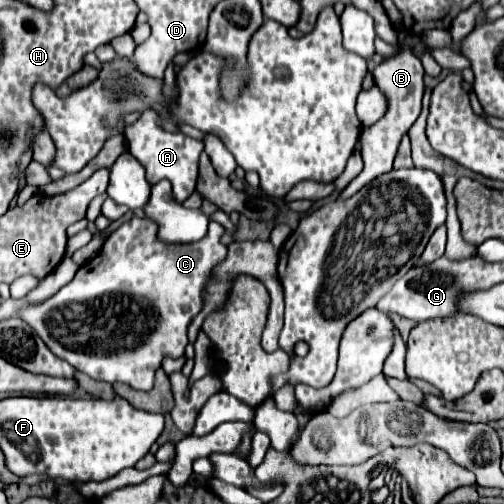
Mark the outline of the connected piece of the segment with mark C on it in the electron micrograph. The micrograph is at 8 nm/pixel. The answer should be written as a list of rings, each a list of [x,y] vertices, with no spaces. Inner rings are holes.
[[[133,218],[131,222],[123,224],[121,228],[117,228],[109,238],[107,242],[103,244],[103,248],[99,250],[99,256],[95,256],[93,260],[99,260],[99,264],[95,264],[91,270],[89,270],[89,262],[85,262],[79,272],[75,274],[75,278],[63,286],[55,296],[51,296],[49,300],[45,300],[43,304],[37,304],[37,306],[27,306],[19,312],[19,316],[41,336],[41,340],[51,348],[53,354],[57,354],[59,358],[63,358],[65,362],[69,362],[75,370],[87,374],[89,378],[93,380],[99,380],[99,382],[109,382],[109,384],[115,384],[115,382],[123,382],[123,384],[129,384],[131,388],[135,390],[141,390],[141,392],[149,392],[153,388],[153,382],[155,382],[155,372],[161,368],[163,364],[163,358],[181,358],[185,354],[185,346],[187,346],[187,328],[191,324],[191,320],[203,310],[203,300],[205,300],[205,290],[211,282],[211,276],[213,276],[213,270],[215,266],[219,266],[225,258],[227,258],[227,246],[221,242],[221,236],[225,234],[225,228],[217,222],[211,220],[209,224],[209,232],[203,240],[199,242],[193,242],[193,244],[165,244],[157,238],[157,232],[159,232],[159,226],[149,220],[149,218]]]

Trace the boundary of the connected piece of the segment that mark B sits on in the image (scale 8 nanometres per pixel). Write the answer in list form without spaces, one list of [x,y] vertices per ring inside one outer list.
[[[409,36],[405,38],[403,42],[403,52],[395,58],[389,58],[385,60],[381,66],[375,68],[373,72],[373,78],[375,78],[375,84],[385,92],[387,100],[389,100],[389,108],[387,108],[387,114],[373,126],[365,128],[363,134],[361,134],[361,154],[363,154],[363,162],[365,162],[365,168],[363,172],[341,192],[339,200],[345,200],[345,198],[351,198],[353,192],[359,192],[363,186],[367,186],[371,180],[375,180],[377,176],[381,174],[387,174],[393,170],[393,160],[397,156],[397,150],[399,150],[399,144],[401,144],[401,138],[409,132],[409,128],[415,124],[419,112],[421,112],[421,98],[423,98],[423,79],[425,71],[421,60],[417,56],[413,56],[411,52],[411,46],[413,42],[417,42],[417,36]]]

